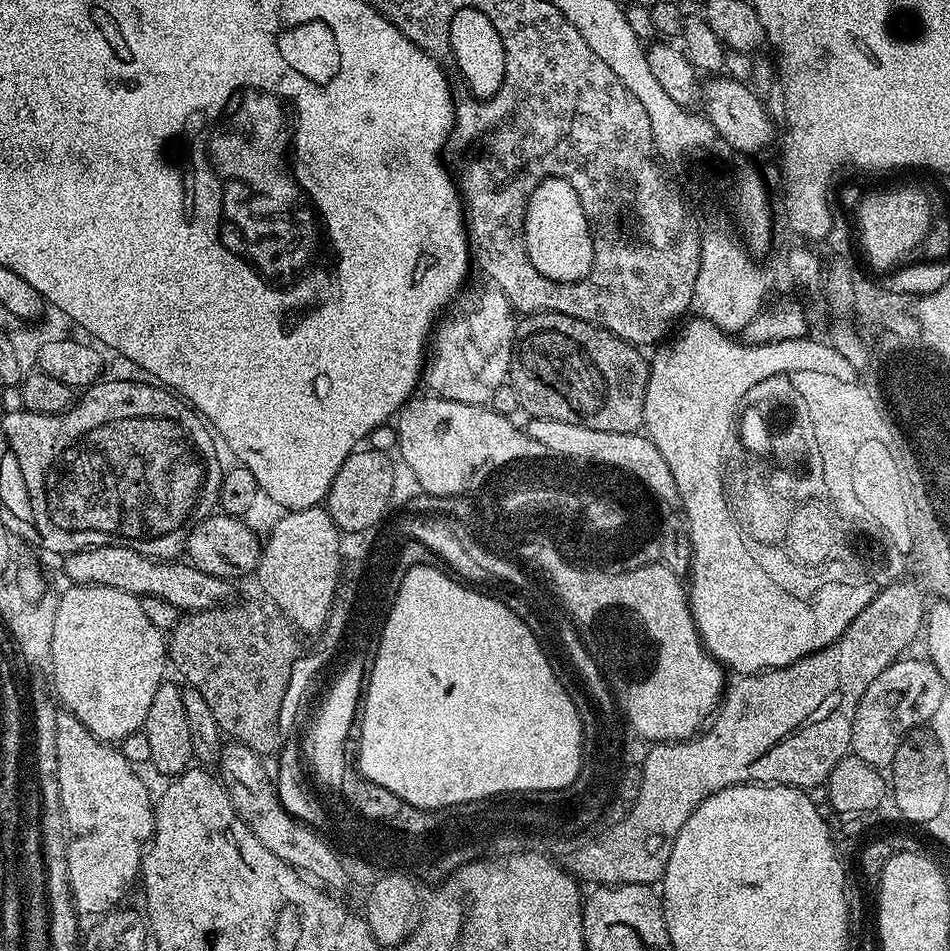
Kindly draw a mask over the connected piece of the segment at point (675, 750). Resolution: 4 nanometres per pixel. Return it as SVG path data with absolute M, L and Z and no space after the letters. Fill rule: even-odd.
M911 579L888 584L877 591L866 610L846 626L846 630L830 646L802 657L785 668L770 668L759 674L744 674L731 681L726 695L721 699L710 723L689 740L656 742L642 756L640 796L630 805L613 828L601 836L592 836L576 844L565 854L562 864L577 881L589 880L592 886L610 884L647 884L656 886L663 881L670 850L686 826L686 818L706 798L731 788L733 784L767 784L785 788L813 790L827 781L838 762L849 755L852 747L852 727L858 702L870 690L870 682L882 674L916 640L916 635L926 624L926 596L921 585Z

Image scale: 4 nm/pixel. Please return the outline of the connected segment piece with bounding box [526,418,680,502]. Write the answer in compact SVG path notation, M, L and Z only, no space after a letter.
M532 418L527 422L528 436L534 438L534 442L538 442L545 453L568 462L575 460L606 462L622 472L627 472L632 479L639 480L657 501L680 500L674 474L670 466L666 466L662 450L658 450L658 446L654 446L654 442L648 439L647 435L640 432L614 434L610 430L590 430L590 426L578 426L574 422L554 422L554 418Z

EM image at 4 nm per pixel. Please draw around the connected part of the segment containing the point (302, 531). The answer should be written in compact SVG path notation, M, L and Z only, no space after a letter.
M323 507L303 508L297 512L285 511L284 516L272 528L268 540L263 541L260 549L260 564L256 567L255 575L260 576L260 584L264 587L263 594L269 601L278 600L287 609L288 615L304 628L316 628L324 618L325 608L331 599L332 586L342 578L340 563L340 542L342 533L332 520L331 514Z

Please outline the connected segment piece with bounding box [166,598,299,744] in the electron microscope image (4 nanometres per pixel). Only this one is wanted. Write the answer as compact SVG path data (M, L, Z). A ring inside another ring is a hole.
M250 598L245 604L229 602L219 608L207 608L201 612L181 615L166 644L171 667L173 664L184 675L183 683L187 687L202 694L221 733L237 744L242 744L242 738L246 738L246 710L252 710L256 706L256 690L274 690L274 678L280 680L280 676L294 678L299 655L288 624L280 616L259 610L259 601Z

